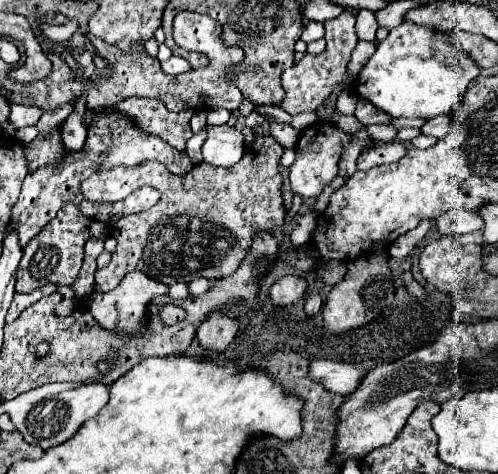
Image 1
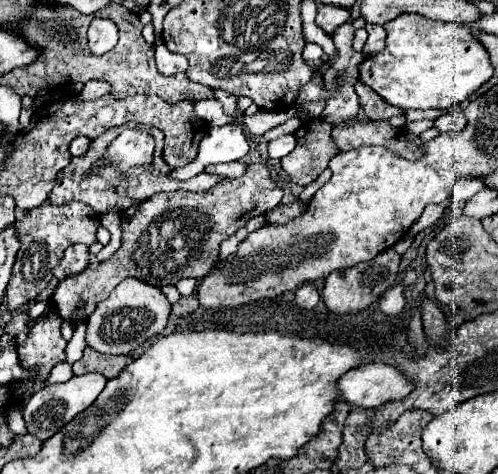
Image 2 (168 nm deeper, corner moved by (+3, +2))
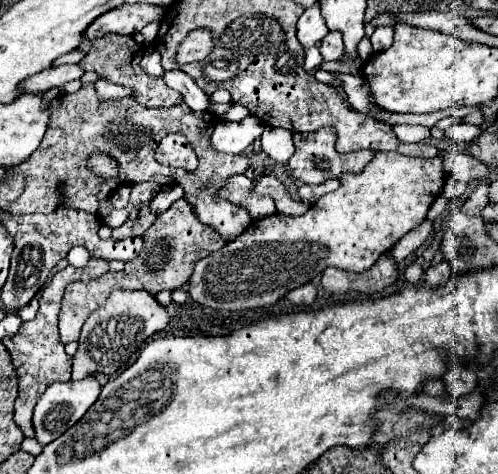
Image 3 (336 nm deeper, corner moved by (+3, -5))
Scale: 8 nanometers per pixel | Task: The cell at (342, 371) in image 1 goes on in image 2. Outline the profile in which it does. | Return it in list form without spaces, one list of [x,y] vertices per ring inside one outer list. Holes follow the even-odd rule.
[[[385,363],[361,365],[339,381],[339,391],[351,407],[375,409],[389,401],[401,401],[415,389],[415,383],[399,369]]]

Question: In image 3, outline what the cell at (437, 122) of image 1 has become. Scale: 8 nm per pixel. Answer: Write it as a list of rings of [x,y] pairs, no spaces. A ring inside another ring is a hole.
[[[457,122],[457,124],[453,124],[445,134],[447,134],[453,142],[469,142],[469,140],[477,138],[477,136],[481,134],[481,130],[479,130],[479,126]]]

